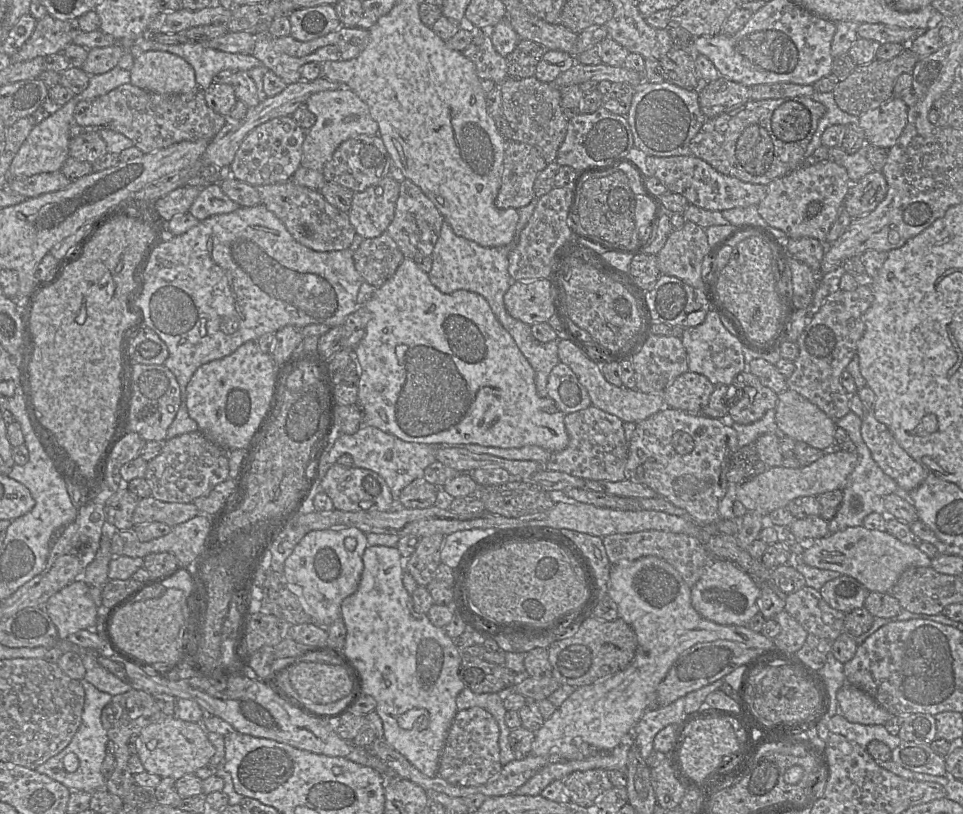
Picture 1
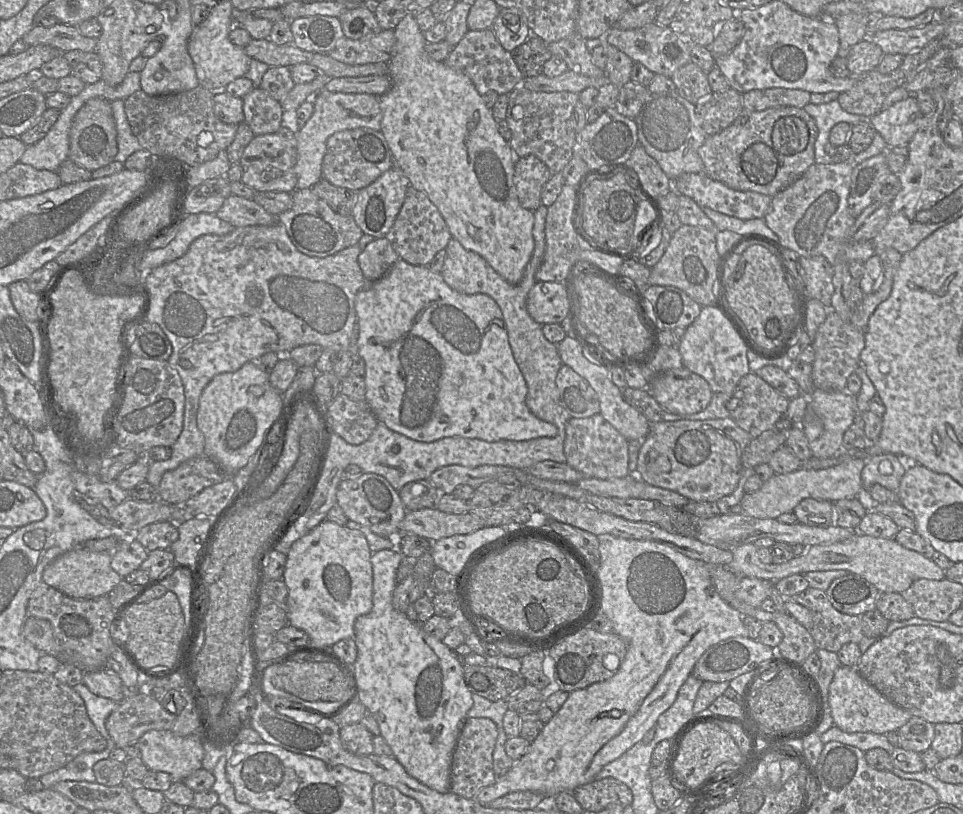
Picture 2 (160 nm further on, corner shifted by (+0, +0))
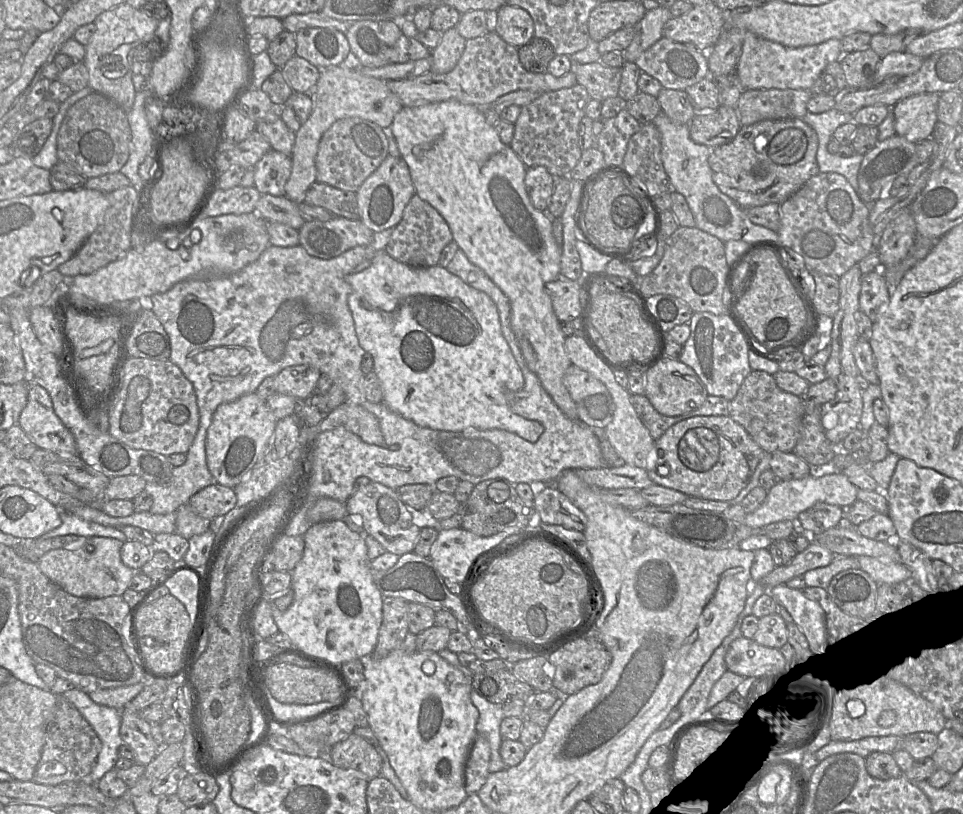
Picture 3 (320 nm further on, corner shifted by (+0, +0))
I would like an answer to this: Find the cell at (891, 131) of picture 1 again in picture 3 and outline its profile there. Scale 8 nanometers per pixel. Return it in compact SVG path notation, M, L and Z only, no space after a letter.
M925 93L908 97L892 107L895 135L912 143L932 136L937 119L937 93Z

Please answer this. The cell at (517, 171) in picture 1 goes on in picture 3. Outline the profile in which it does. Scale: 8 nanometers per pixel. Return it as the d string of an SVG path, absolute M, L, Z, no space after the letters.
M543 166L529 167L525 175L526 191L533 206L544 212L554 191L554 177Z

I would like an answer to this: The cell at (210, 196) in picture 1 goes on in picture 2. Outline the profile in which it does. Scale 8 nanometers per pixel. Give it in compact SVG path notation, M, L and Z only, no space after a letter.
M231 194L226 198L221 208L215 213L221 220L235 227L272 225L277 217L268 213L253 200Z

